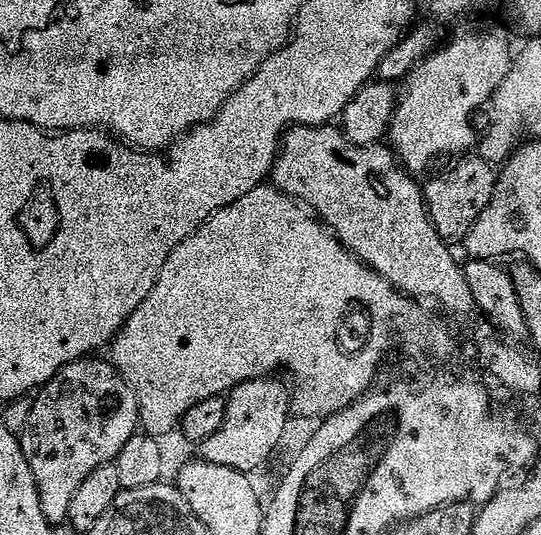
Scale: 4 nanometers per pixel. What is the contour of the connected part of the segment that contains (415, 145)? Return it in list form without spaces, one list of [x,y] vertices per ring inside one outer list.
[[[507,27],[504,28],[480,28],[477,32],[458,33],[445,48],[444,45],[437,47],[428,60],[417,66],[411,76],[407,77],[403,85],[404,92],[402,88],[396,102],[396,113],[392,115],[390,144],[400,163],[409,172],[421,174],[443,156],[460,158],[477,147],[478,135],[472,129],[472,115],[495,96],[510,74],[514,61],[514,48],[512,52],[512,44],[508,41],[510,32]]]

